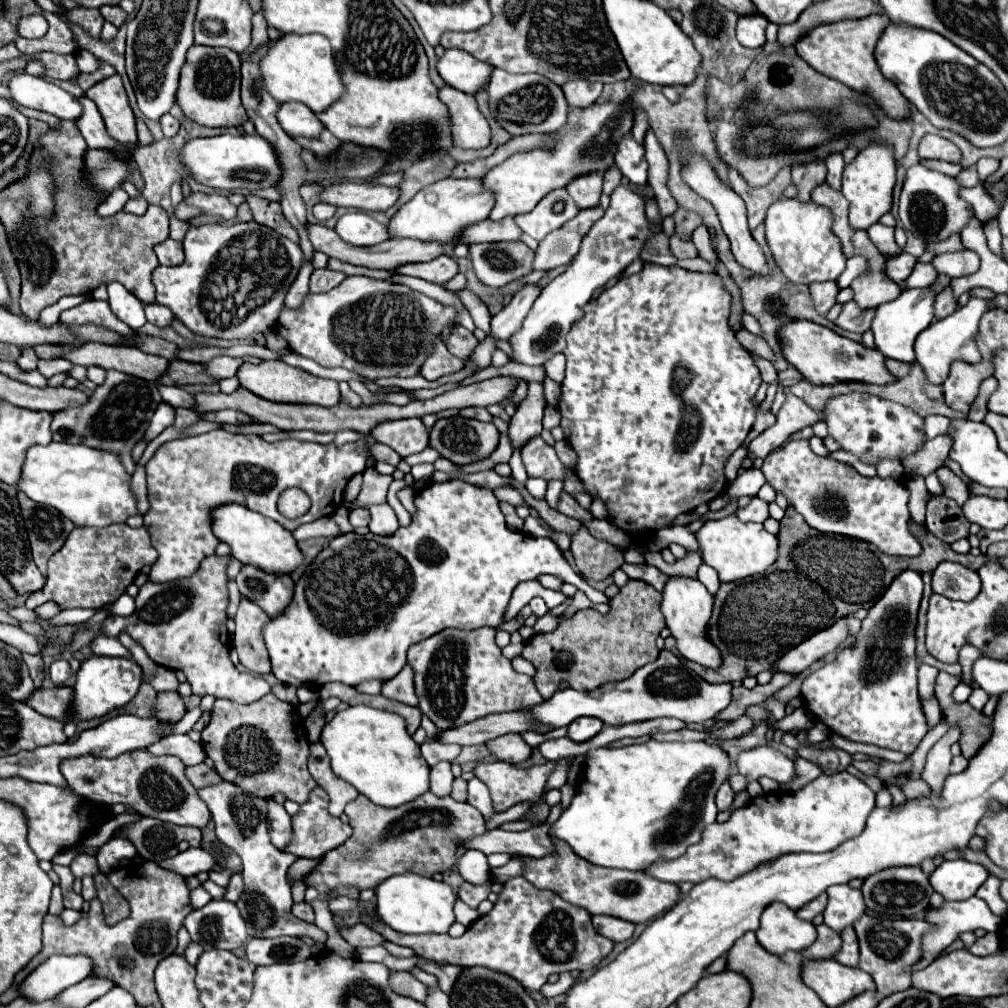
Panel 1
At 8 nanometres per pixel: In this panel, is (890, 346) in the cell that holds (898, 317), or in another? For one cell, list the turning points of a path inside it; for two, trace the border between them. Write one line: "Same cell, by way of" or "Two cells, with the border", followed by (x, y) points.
Same cell, by way of (897, 332)

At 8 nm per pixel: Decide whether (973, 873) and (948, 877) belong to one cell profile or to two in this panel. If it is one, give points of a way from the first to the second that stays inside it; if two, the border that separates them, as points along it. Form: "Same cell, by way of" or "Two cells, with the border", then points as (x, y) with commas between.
Same cell, by way of (961, 872)

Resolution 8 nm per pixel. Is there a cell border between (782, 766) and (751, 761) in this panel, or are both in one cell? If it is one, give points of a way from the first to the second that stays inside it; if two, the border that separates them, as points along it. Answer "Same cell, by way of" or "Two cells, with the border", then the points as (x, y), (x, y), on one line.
Same cell, by way of (766, 759)

